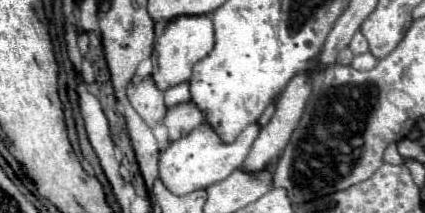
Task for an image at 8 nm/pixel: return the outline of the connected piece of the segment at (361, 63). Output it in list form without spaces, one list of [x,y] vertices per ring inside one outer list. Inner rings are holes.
[[[364,53],[364,55],[356,55],[350,67],[358,69],[358,71],[366,71],[366,69],[372,69],[374,65],[376,65],[376,59],[370,53]]]

